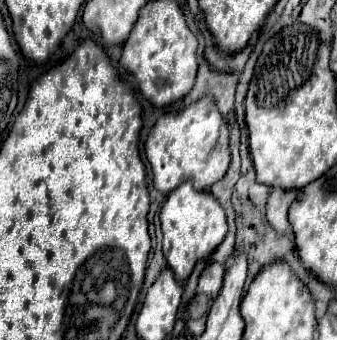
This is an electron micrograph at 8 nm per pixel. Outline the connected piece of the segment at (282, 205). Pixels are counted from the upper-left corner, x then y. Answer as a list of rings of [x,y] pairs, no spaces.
[[[271,188],[267,200],[267,220],[279,234],[289,232],[289,206],[297,200],[297,190]]]

